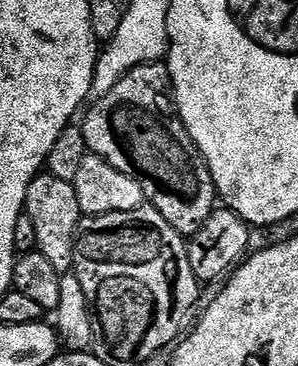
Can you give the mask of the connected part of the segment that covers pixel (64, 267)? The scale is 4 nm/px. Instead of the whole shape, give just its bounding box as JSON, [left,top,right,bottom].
[24,171,84,274]

